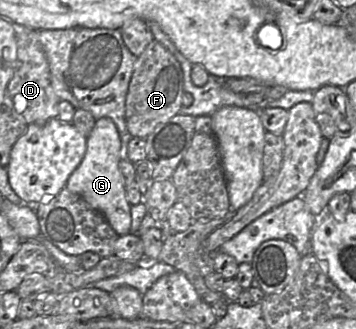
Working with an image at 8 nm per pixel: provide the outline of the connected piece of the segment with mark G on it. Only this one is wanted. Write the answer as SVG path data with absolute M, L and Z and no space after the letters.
M108 117L96 120L87 137L85 155L69 176L65 188L81 195L89 205L99 211L119 235L127 235L131 228L131 204L126 198L126 186L119 170L121 139L115 123Z

